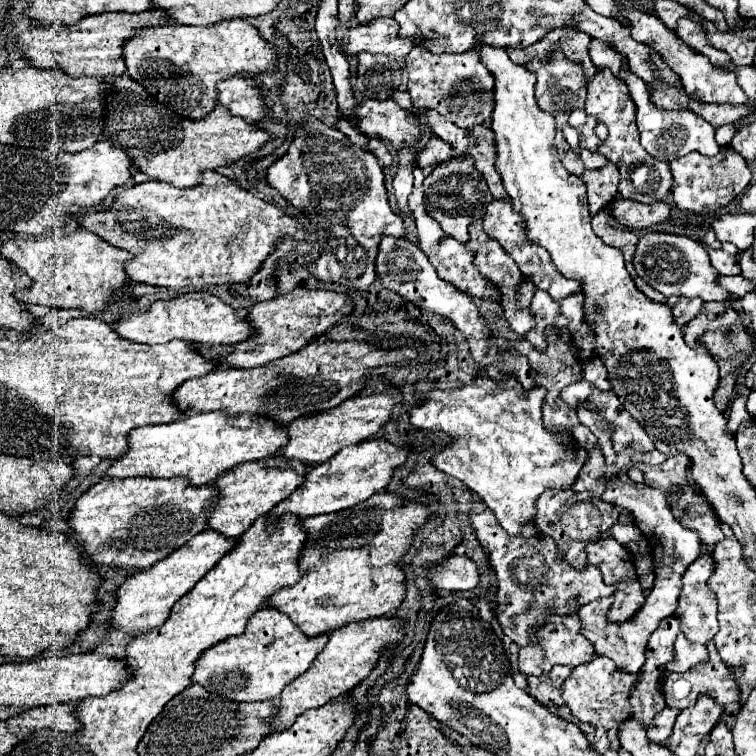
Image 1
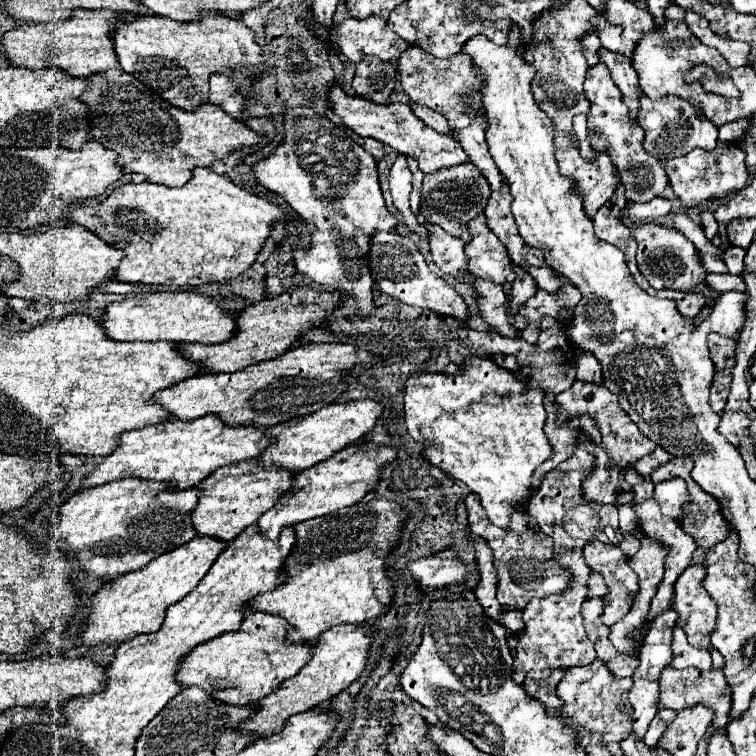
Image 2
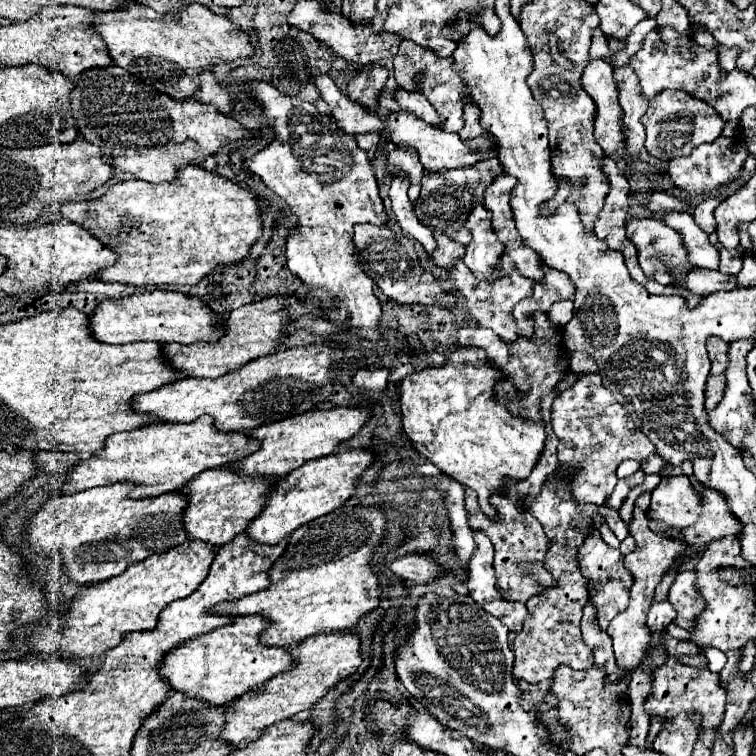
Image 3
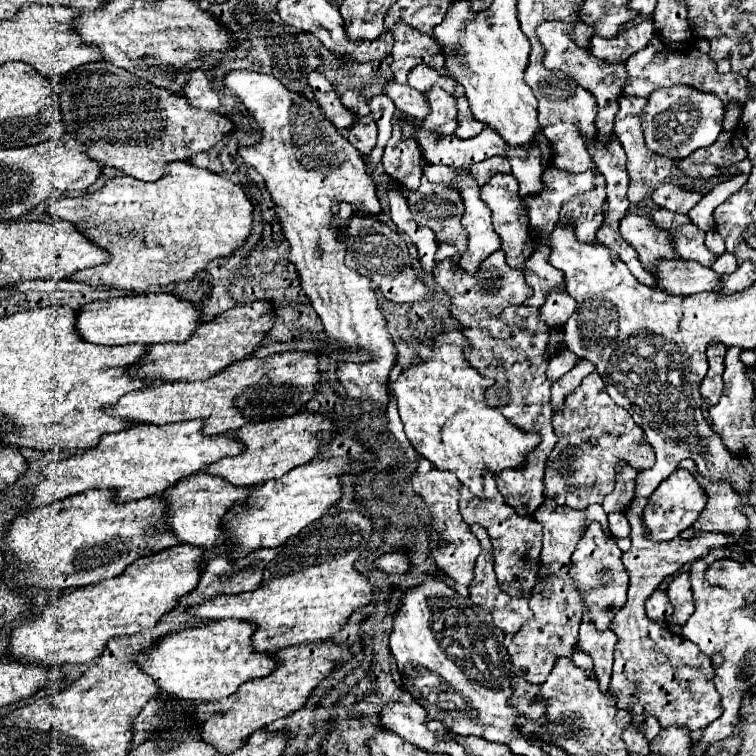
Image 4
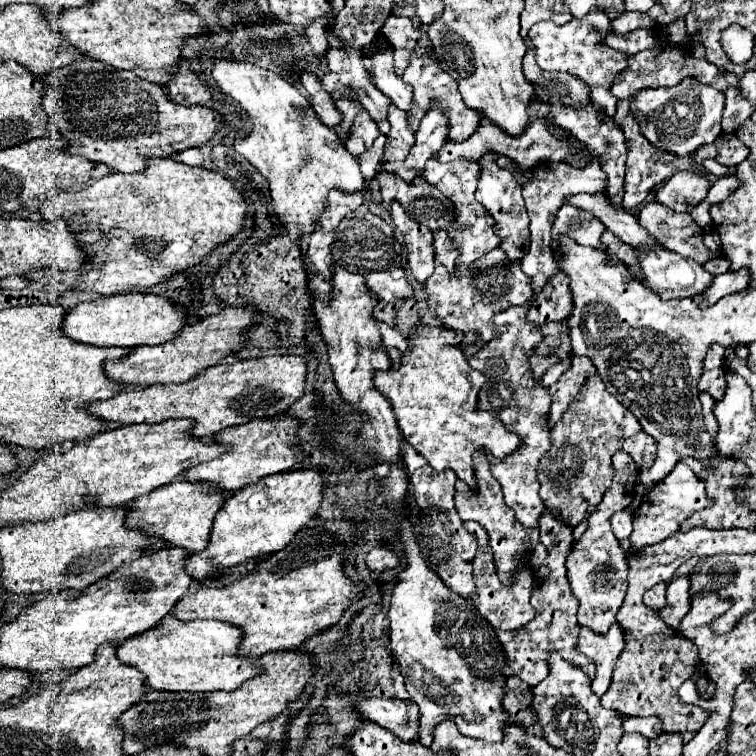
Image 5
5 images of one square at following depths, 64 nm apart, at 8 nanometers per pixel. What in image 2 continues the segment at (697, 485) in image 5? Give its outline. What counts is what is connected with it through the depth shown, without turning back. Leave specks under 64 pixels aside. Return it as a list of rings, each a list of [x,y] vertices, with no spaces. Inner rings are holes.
[[[672,478],[658,482],[654,488],[654,500],[660,504],[664,516],[672,516],[680,520],[680,508],[684,508],[684,500],[688,500],[686,480]]]

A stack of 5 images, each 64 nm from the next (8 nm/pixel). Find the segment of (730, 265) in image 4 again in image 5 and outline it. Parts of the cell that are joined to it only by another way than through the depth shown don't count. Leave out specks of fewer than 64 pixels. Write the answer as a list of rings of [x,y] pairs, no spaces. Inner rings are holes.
[[[716,258],[716,260],[710,260],[708,264],[704,264],[704,268],[708,268],[708,272],[712,272],[712,274],[724,274],[724,272],[728,272],[730,262],[724,258]]]

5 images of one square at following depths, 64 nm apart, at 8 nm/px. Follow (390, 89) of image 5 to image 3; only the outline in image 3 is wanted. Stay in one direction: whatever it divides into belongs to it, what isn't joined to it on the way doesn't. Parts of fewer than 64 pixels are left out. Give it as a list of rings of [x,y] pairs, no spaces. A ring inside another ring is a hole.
[[[398,88],[394,92],[394,98],[396,98],[400,108],[412,112],[420,120],[424,120],[428,124],[438,124],[438,114],[436,114],[436,110],[432,108],[432,104],[426,100],[426,96],[422,92],[414,92],[414,90],[408,92],[408,90]]]

